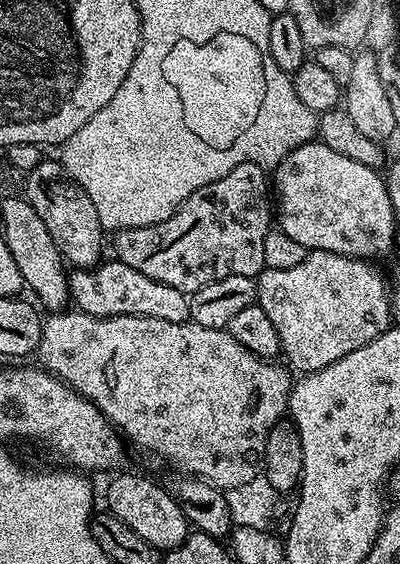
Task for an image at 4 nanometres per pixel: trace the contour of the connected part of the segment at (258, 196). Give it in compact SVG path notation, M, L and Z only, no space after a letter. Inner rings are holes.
M253 161L241 163L237 167L233 167L229 171L229 175L225 175L221 179L217 179L197 191L193 191L193 195L189 195L189 199L185 199L185 203L181 203L179 210L173 215L169 215L169 219L165 219L161 223L153 223L149 227L118 230L114 234L114 256L118 260L125 262L129 267L133 267L133 271L141 271L141 275L149 275L149 279L157 279L157 283L169 283L169 287L177 287L177 291L188 295L196 293L201 287L205 287L211 281L225 279L229 275L245 275L252 279L258 278L265 268L265 235L273 228L273 205L272 202L271 205L267 202L267 193L269 197L269 177L268 174L266 177L263 172L265 172L265 169L262 164Z

